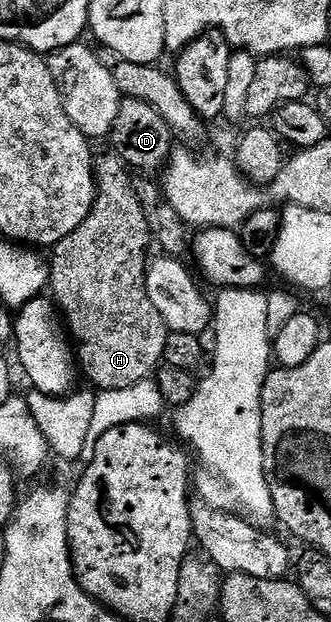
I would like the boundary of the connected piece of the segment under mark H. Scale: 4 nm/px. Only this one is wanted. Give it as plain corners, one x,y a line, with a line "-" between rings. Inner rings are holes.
110,153
111,155
98,156
95,163
95,178
97,180
97,194
95,204
89,213
89,217
85,217
76,231
63,243
58,243
53,248
55,255
49,259
50,264
50,290
53,292
53,298
61,312
62,318
65,320
65,326
69,332
70,338
73,340
74,346
77,348
77,363
87,374
87,379
92,383
92,388
99,391
112,391
113,389
129,389
133,385
137,385
141,381
152,378
158,372
163,363
163,354
165,353
165,341
169,334
169,328
165,320
161,317
161,313
157,313
157,305
153,305
153,301
149,301
149,293
147,292
147,268
149,266
149,258
147,259
147,246
152,246
151,230
147,224
145,217
145,209
141,209
141,201
135,192
135,179
126,163
118,153

